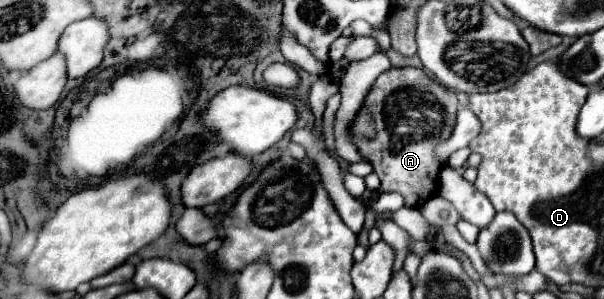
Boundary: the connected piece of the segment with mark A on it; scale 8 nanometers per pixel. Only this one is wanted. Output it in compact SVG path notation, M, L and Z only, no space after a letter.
M401 68L397 72L383 72L371 90L365 96L365 104L371 108L375 116L375 126L377 126L377 136L375 140L359 140L353 138L359 154L373 164L373 172L379 176L381 186L379 194L383 192L399 192L405 198L407 208L421 208L437 188L439 172L441 172L441 162L435 156L435 146L443 140L447 140L453 132L455 126L455 116L457 116L457 94L449 88L443 88L435 80L431 80L423 70L419 68Z

